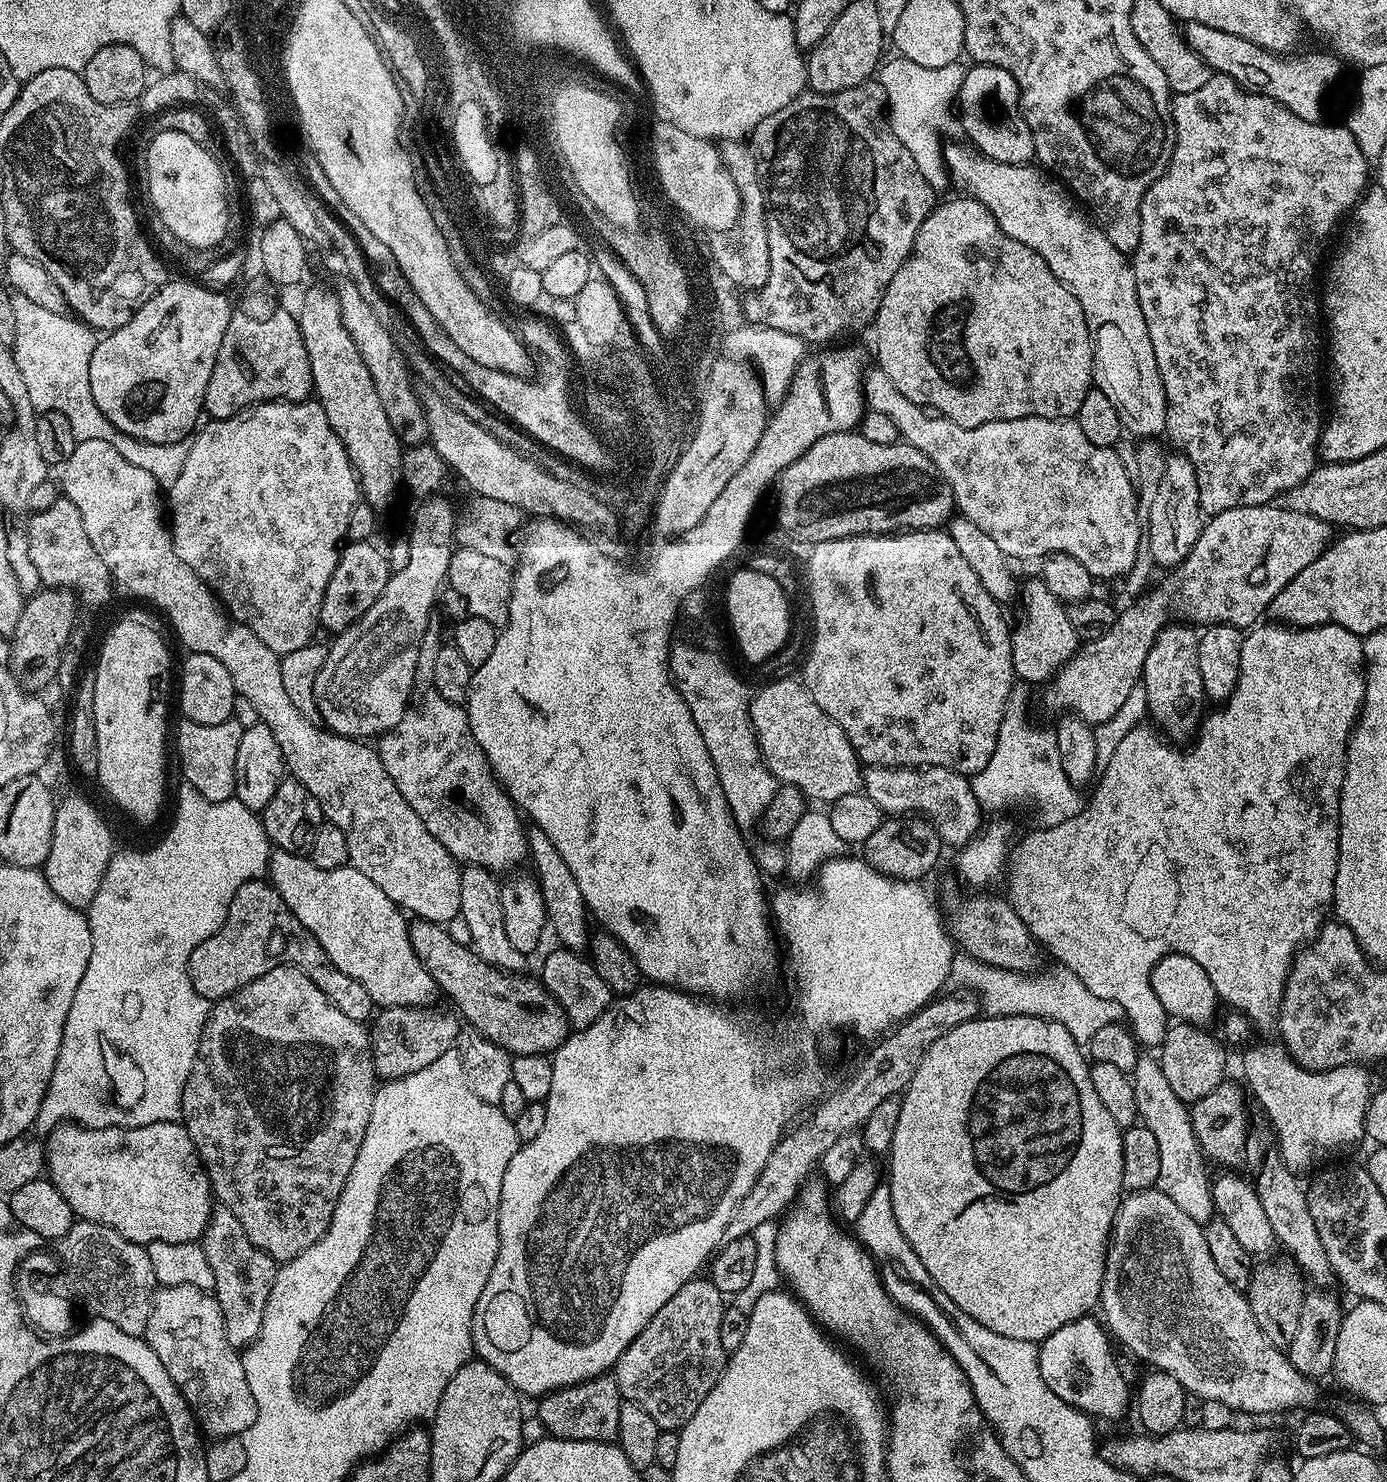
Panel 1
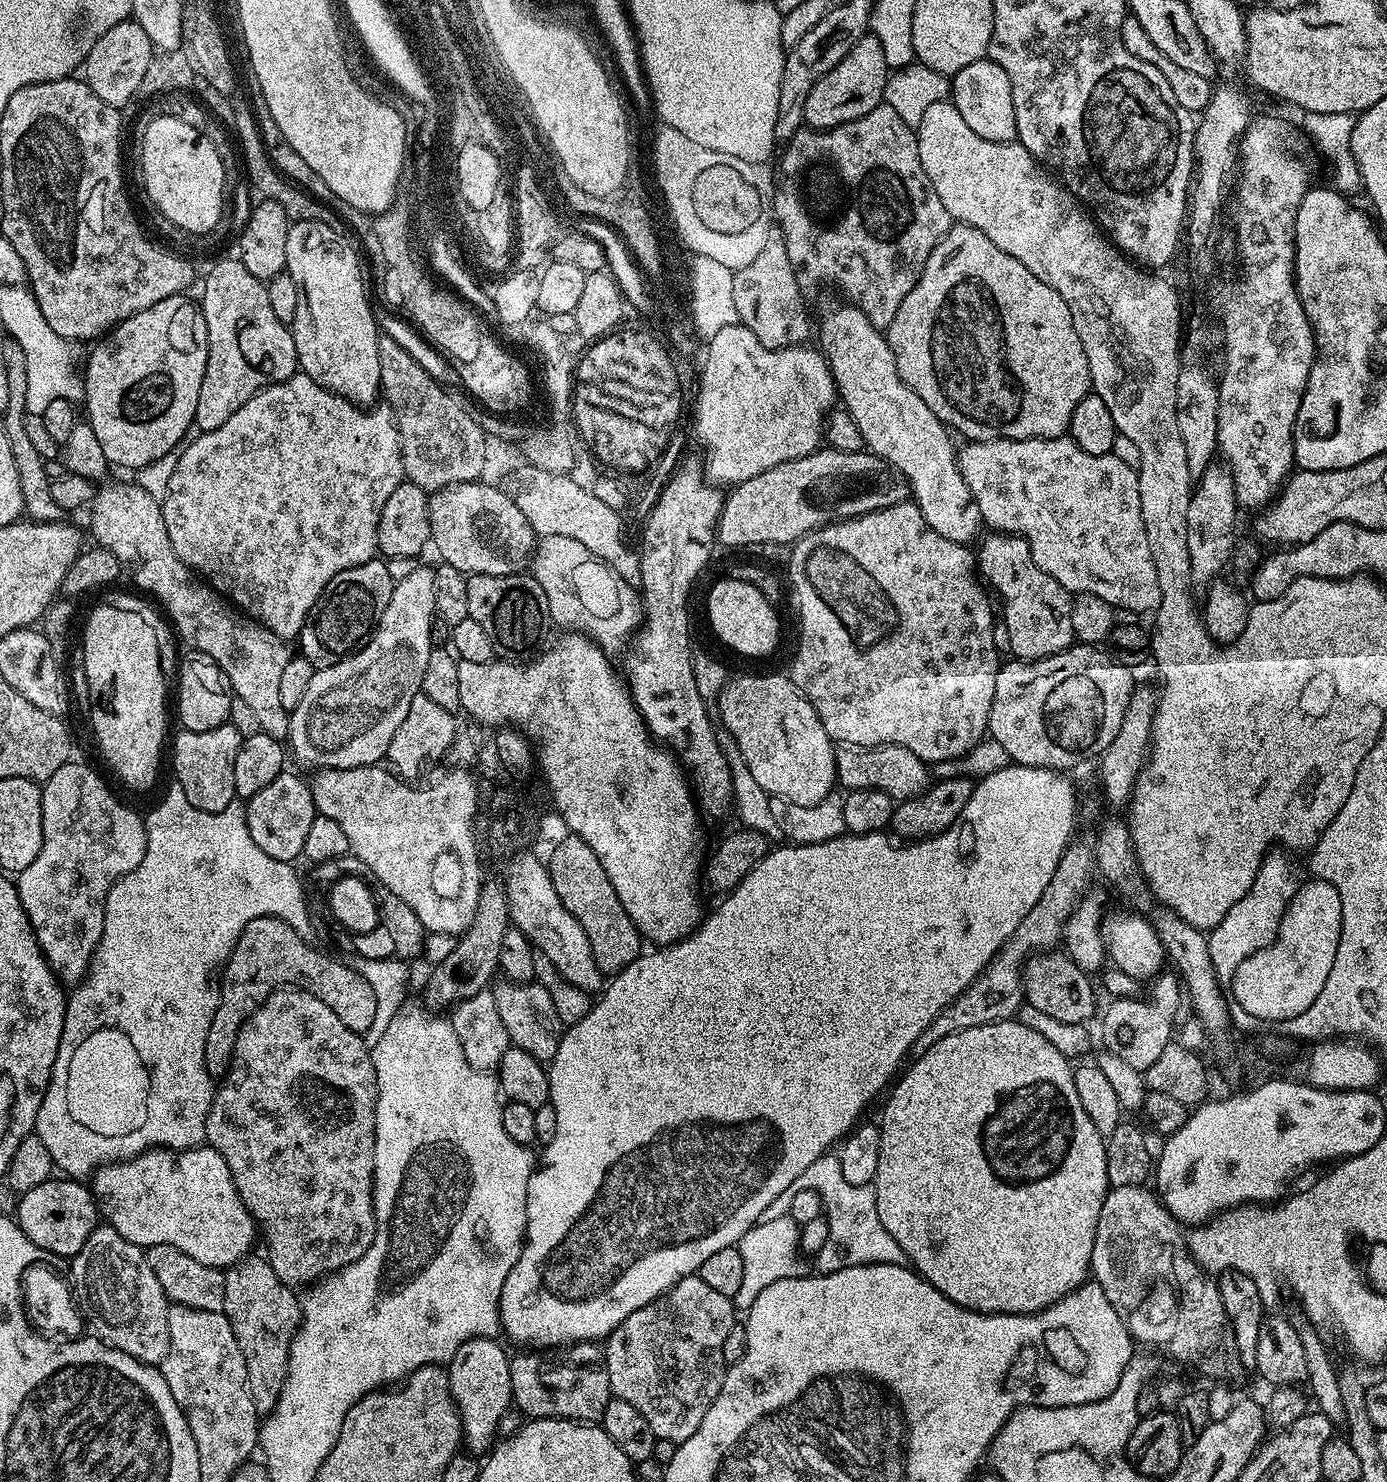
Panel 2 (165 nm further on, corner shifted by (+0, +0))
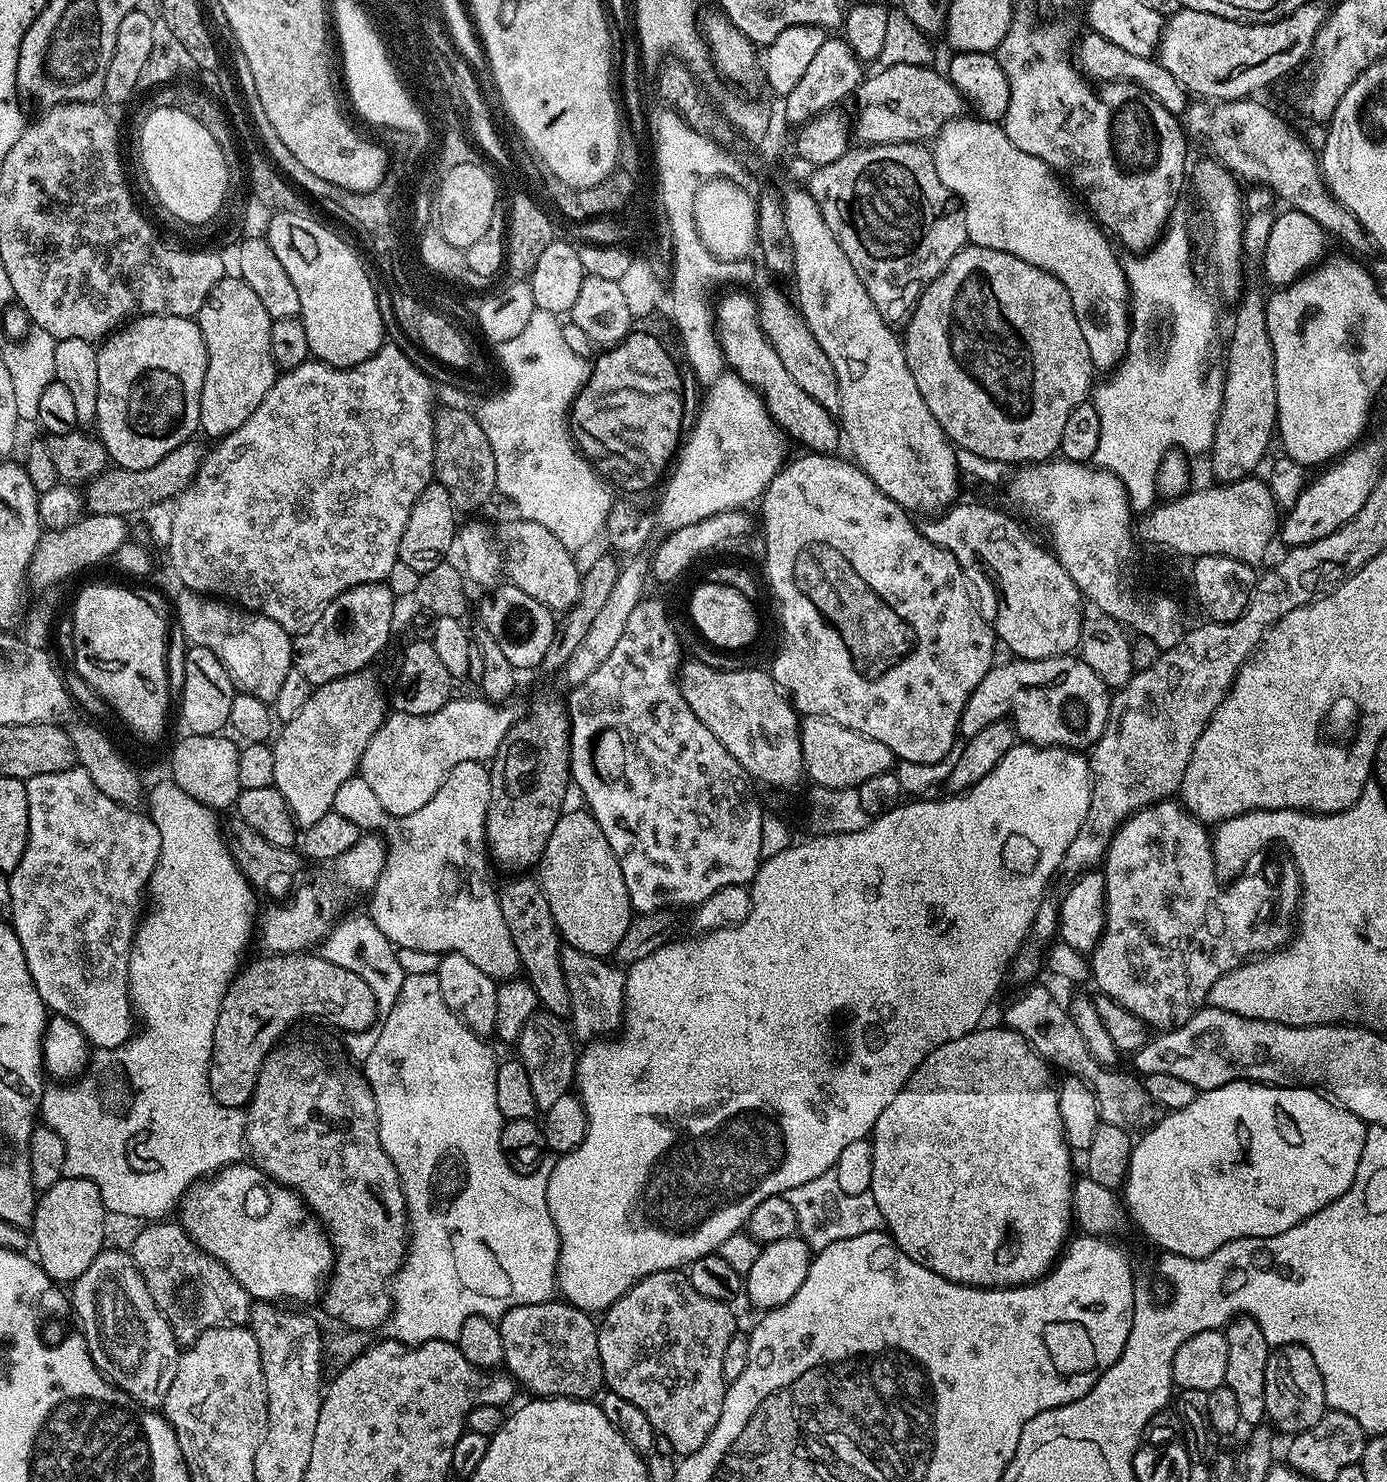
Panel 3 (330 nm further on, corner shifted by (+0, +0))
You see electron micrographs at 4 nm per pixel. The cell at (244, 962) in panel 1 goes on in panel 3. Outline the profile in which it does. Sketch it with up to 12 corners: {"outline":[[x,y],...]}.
{"outline":[[264,954],[228,985],[210,1094],[243,1109],[284,1024],[378,1020],[370,986],[323,954]]}

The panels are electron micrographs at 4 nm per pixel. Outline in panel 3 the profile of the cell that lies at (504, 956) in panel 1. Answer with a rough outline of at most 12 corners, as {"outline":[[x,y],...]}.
{"outline":[[531,1016],[514,1048],[541,1113],[569,1095],[578,1048],[558,1016]]}

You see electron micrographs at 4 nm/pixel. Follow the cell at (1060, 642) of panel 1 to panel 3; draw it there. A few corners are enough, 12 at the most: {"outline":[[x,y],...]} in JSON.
{"outline":[[956,502],[919,525],[996,587],[1021,660],[1075,653],[1086,601],[1016,520]]}

